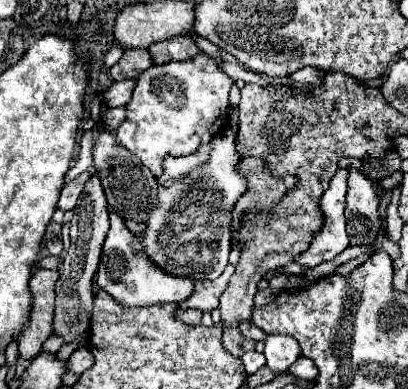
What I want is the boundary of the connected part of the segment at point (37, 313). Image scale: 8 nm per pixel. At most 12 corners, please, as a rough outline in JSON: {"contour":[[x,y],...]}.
{"contour":[[57,271],[31,277],[31,317],[19,357],[33,359],[53,333]]}

